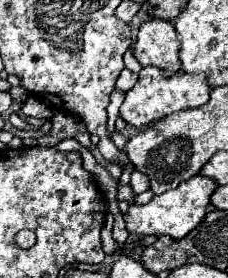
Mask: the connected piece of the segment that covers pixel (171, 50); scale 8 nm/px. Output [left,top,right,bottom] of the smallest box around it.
[135,18,181,72]

